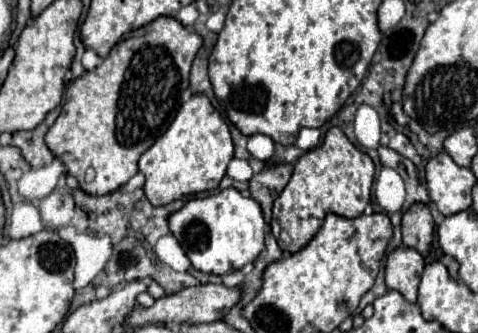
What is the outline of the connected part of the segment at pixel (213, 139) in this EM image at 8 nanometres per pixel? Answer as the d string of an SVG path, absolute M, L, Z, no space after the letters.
M203 94L185 102L167 132L141 156L139 172L145 176L143 192L153 206L165 206L189 194L215 190L233 158L233 140L225 120Z

